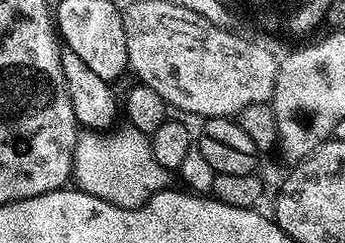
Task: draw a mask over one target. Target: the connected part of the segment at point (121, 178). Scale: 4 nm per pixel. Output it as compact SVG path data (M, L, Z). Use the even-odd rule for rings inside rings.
M132 131L127 134L116 135L113 139L106 139L108 137L102 133L81 134L76 141L76 153L74 165L72 166L72 174L74 176L75 186L79 190L90 193L110 205L118 205L122 209L130 209L133 211L136 207L148 203L152 195L158 194L165 184L167 184L164 182L170 179L170 175L169 172L158 165L158 161L154 161L152 140L149 136L143 135L141 131Z

